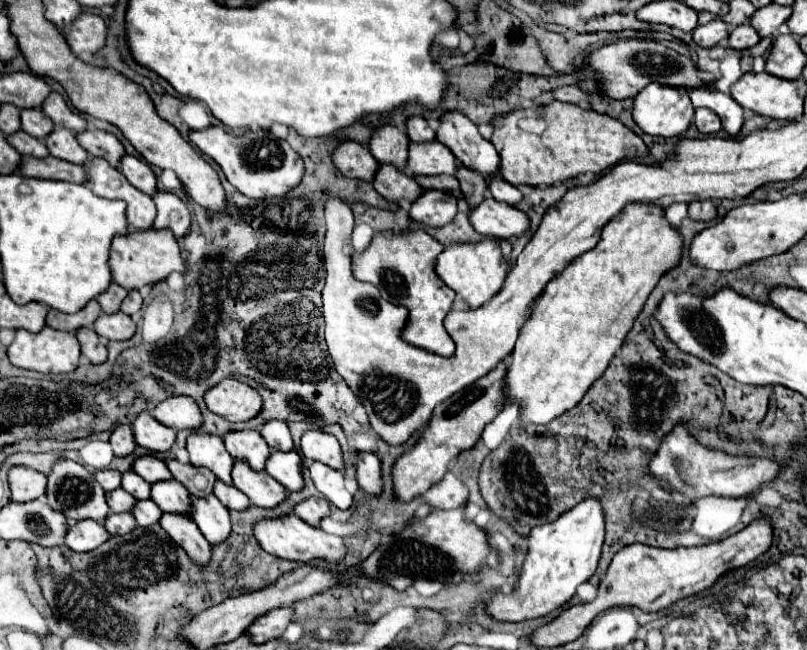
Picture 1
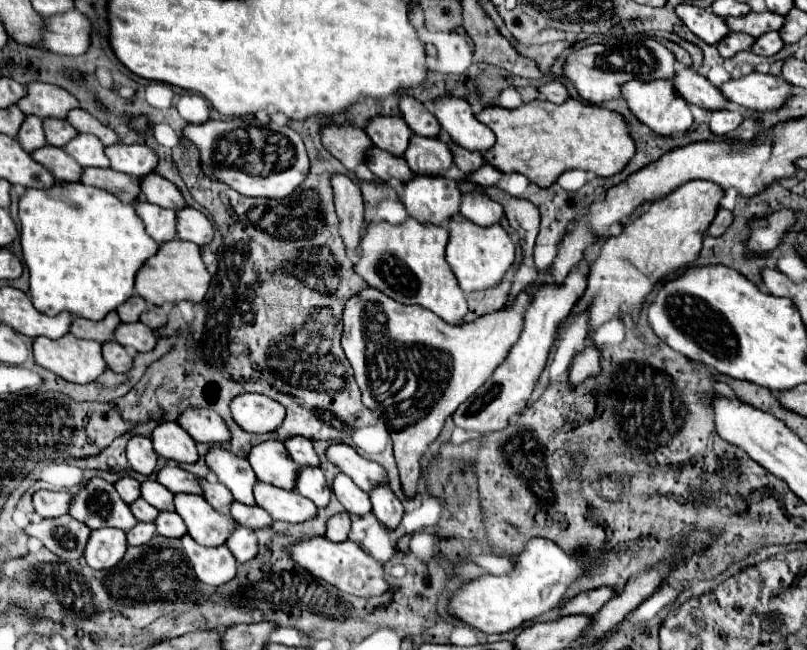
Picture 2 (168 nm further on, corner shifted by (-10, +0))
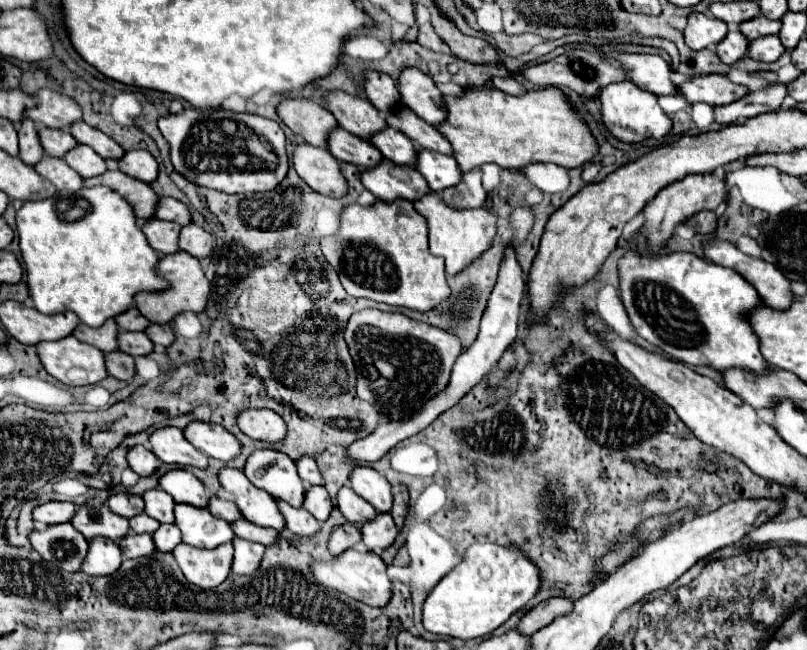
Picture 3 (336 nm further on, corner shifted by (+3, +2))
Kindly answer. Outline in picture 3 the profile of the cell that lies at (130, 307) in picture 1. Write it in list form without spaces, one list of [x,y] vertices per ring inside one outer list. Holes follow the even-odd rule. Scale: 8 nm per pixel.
[[[150,325],[150,329],[146,331],[146,335],[156,345],[162,345],[162,347],[170,347],[174,343],[174,339],[176,339],[172,325]]]

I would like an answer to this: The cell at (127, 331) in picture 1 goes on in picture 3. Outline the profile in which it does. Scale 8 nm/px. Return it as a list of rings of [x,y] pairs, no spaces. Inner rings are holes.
[[[122,331],[118,335],[120,351],[128,353],[132,357],[138,355],[150,355],[154,351],[154,343],[144,335],[144,333],[134,333],[134,331]]]

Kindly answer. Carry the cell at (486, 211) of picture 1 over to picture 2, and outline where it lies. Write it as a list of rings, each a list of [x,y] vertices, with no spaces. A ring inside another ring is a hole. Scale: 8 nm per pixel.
[[[465,193],[461,201],[461,213],[469,221],[481,227],[491,227],[495,223],[501,223],[501,219],[505,217],[503,207],[481,193]]]

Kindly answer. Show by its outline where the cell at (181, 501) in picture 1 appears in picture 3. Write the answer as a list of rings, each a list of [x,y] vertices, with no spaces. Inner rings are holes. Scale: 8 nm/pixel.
[[[178,503],[174,515],[176,525],[182,531],[182,541],[192,547],[214,549],[234,539],[232,527],[226,521],[216,519],[208,509],[196,509],[192,505]]]

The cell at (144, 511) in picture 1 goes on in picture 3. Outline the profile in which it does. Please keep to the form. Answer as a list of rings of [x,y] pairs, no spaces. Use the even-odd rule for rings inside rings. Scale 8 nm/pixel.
[[[160,525],[160,529],[154,535],[154,543],[162,553],[174,551],[174,547],[182,543],[180,529],[176,529],[176,525]]]

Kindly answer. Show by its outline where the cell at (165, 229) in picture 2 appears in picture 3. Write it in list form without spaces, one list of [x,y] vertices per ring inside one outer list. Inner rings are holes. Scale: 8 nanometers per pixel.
[[[160,219],[142,221],[142,231],[144,231],[148,243],[150,243],[152,249],[156,249],[156,253],[160,253],[160,255],[178,253],[180,229],[182,229],[180,225],[170,223],[170,221],[160,221]]]

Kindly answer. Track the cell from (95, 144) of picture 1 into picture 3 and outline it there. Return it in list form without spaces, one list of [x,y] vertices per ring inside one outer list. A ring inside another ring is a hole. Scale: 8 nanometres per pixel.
[[[128,151],[118,161],[118,169],[144,183],[152,183],[158,177],[158,163],[150,151]]]

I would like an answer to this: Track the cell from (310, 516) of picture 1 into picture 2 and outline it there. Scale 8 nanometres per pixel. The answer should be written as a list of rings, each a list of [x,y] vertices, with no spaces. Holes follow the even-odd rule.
[[[341,513],[341,515],[333,515],[329,517],[327,521],[327,539],[331,541],[345,541],[347,535],[349,535],[349,529],[351,529],[351,519],[349,519],[349,513]]]

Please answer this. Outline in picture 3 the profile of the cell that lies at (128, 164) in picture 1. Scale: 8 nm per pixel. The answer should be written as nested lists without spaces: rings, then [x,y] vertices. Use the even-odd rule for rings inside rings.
[[[160,197],[156,217],[162,219],[162,221],[174,221],[174,223],[178,223],[182,227],[192,221],[188,207],[184,203],[172,199],[172,197]]]

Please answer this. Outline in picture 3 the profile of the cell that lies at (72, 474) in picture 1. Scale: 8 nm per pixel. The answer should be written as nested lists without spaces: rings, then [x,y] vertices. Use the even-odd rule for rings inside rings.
[[[90,499],[86,505],[78,509],[72,519],[72,525],[90,541],[92,537],[108,537],[114,543],[130,535],[128,519],[114,515],[104,503],[98,499]]]

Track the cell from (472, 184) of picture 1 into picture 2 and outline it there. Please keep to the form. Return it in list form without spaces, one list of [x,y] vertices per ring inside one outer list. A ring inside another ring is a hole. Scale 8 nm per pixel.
[[[453,145],[453,157],[455,157],[455,165],[459,167],[461,173],[473,173],[485,165],[485,159],[479,151],[467,151],[457,145]]]

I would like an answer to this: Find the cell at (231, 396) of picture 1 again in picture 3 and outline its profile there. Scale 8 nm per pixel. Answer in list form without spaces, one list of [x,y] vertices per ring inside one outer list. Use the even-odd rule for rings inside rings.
[[[246,409],[238,415],[238,425],[248,437],[256,441],[278,443],[286,437],[284,419],[270,409]]]

